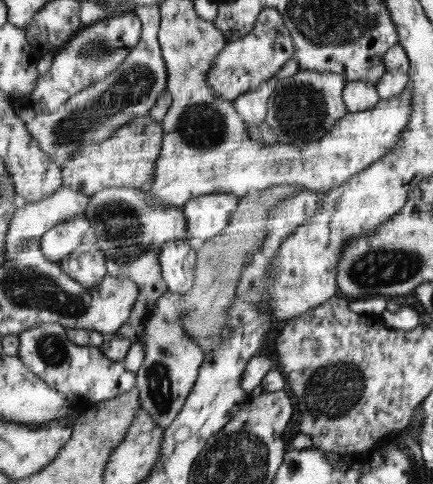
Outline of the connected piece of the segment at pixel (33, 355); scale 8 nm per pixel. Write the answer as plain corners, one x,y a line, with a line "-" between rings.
40,323
19,335
20,359
35,375
42,377
55,391
63,392
75,404
113,399
134,389
137,375
124,366
123,359
111,360
100,348
80,347
70,339
59,323

